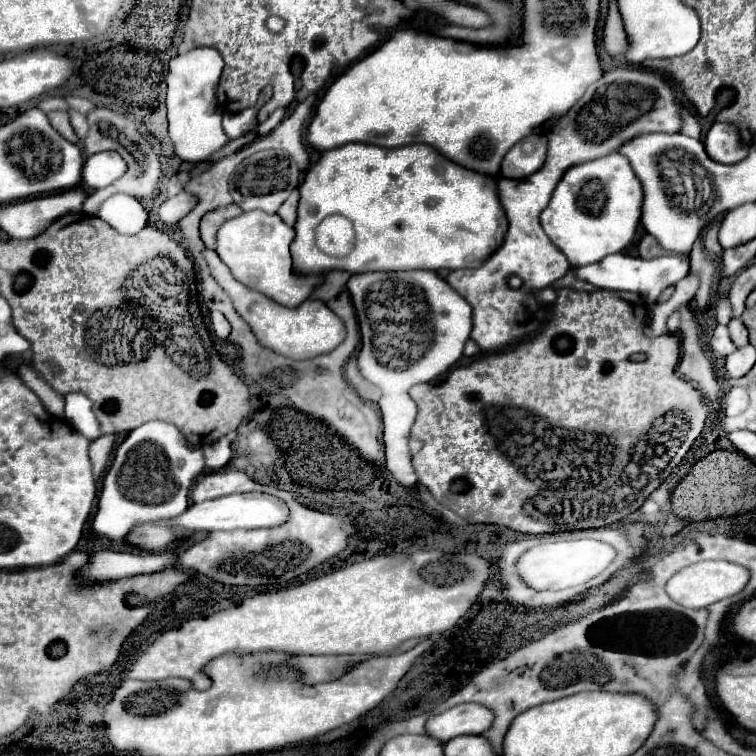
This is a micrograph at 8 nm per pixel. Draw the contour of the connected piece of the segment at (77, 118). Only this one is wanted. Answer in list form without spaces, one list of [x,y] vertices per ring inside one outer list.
[[[69,109],[69,119],[71,119],[71,127],[75,129],[77,137],[83,139],[85,133],[87,133],[87,119],[85,119],[85,115],[81,115],[81,113]]]

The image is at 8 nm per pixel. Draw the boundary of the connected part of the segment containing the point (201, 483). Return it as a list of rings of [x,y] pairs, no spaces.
[[[211,471],[197,477],[197,481],[191,487],[191,501],[205,501],[205,499],[217,499],[231,493],[245,493],[245,491],[263,491],[265,485],[255,483],[251,477],[225,477],[225,471]]]

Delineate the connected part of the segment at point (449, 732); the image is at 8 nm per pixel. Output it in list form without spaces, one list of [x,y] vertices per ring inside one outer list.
[[[479,703],[455,705],[427,721],[427,735],[447,743],[457,735],[481,735],[493,725],[493,711]]]

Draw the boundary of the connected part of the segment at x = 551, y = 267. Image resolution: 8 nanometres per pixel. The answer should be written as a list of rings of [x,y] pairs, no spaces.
[[[613,69],[593,83],[551,133],[545,165],[525,179],[499,177],[499,197],[507,213],[509,231],[503,245],[477,269],[457,269],[447,281],[473,307],[471,339],[483,349],[503,349],[539,331],[547,319],[545,305],[537,303],[529,291],[513,291],[507,283],[511,275],[523,279],[525,289],[543,289],[569,271],[565,255],[549,241],[539,225],[539,215],[547,207],[551,193],[569,167],[587,163],[617,151],[623,143],[645,133],[679,133],[683,125],[681,101],[667,85],[665,77],[643,69]]]

